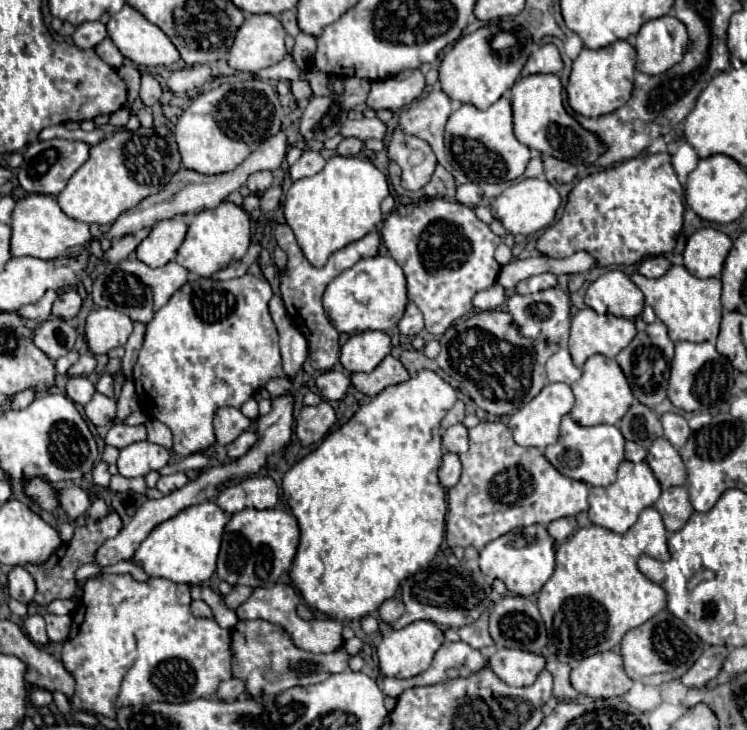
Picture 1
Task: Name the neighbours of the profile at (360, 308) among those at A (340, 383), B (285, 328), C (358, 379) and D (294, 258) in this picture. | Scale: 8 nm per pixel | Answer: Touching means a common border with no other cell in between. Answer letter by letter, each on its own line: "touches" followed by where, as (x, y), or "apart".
A: apart
B: apart
C: apart
D: touches (329, 283)

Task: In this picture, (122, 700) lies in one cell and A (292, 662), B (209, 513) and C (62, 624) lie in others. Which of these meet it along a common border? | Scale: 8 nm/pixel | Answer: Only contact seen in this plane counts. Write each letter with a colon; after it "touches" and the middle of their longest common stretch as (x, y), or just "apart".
A: touches (231, 653)
B: touches (171, 580)
C: touches (70, 628)

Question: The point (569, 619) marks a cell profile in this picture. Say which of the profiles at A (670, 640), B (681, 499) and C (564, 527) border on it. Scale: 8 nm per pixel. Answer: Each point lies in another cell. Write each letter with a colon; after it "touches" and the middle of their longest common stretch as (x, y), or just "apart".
A: touches (642, 623)
B: touches (661, 519)
C: touches (567, 538)

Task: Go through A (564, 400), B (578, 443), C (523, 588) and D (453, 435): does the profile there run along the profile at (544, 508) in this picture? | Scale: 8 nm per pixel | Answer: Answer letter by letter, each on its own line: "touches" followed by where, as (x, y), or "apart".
A: touches (518, 443)
B: touches (562, 473)
C: touches (510, 531)
D: touches (468, 443)

